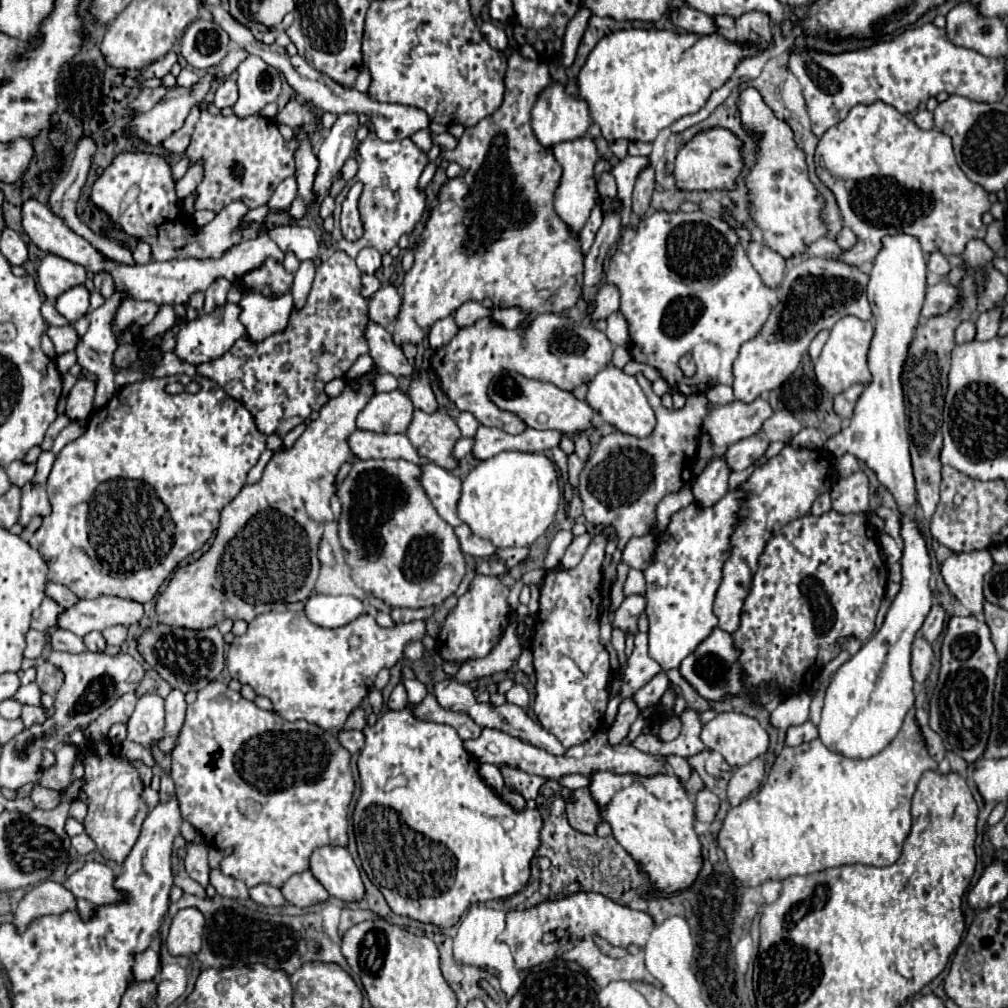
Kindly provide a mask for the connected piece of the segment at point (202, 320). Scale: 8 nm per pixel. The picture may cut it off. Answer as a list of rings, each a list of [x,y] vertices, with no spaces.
[[[226,302],[222,306],[216,306],[210,314],[202,312],[196,320],[192,322],[186,322],[178,334],[176,334],[176,348],[174,348],[174,354],[182,360],[182,362],[188,362],[188,364],[194,364],[194,366],[200,366],[204,362],[212,362],[216,358],[222,358],[232,346],[236,340],[240,340],[242,336],[246,336],[246,328],[244,324],[240,322],[240,304],[232,304],[232,302]]]

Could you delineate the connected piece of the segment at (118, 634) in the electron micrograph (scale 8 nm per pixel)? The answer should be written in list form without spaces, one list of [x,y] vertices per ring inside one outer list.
[[[110,626],[106,628],[102,634],[104,634],[104,640],[112,646],[120,646],[124,640],[126,640],[126,632],[128,628],[126,626]]]

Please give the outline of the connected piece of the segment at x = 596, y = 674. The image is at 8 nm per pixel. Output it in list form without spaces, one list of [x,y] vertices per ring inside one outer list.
[[[598,534],[592,538],[582,562],[576,568],[564,568],[558,566],[554,570],[548,570],[542,588],[540,588],[540,612],[536,618],[534,626],[534,636],[532,636],[532,654],[534,654],[534,668],[536,668],[536,702],[534,702],[534,712],[540,720],[540,724],[552,732],[564,748],[578,746],[592,738],[596,730],[600,728],[600,722],[604,718],[610,694],[610,662],[608,662],[608,652],[604,644],[600,642],[600,616],[598,610],[590,598],[588,592],[598,592],[600,582],[602,582],[602,562],[606,556],[606,544],[608,536]]]

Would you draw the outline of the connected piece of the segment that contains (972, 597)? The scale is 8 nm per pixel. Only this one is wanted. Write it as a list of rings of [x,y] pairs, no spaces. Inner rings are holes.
[[[988,550],[952,554],[942,564],[942,576],[950,592],[958,598],[960,604],[964,604],[976,616],[982,614],[984,574],[988,574],[992,566],[994,560]]]

